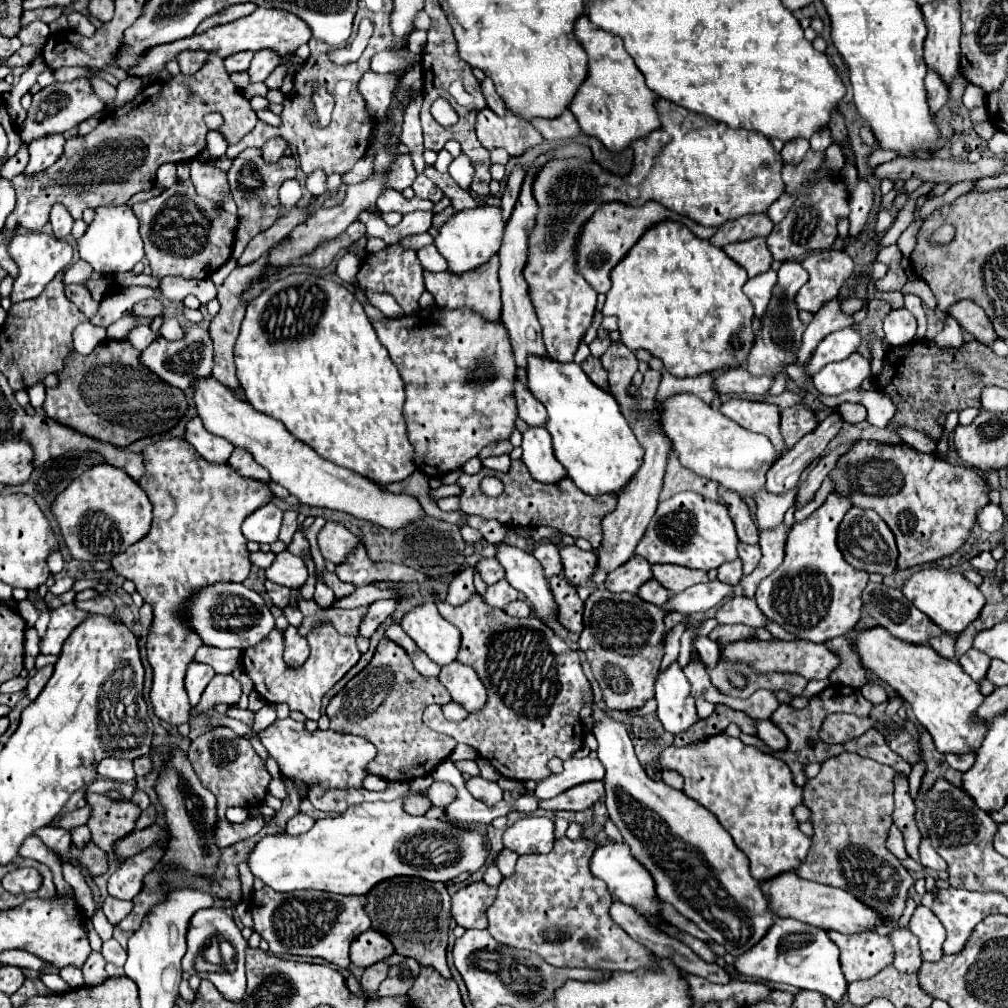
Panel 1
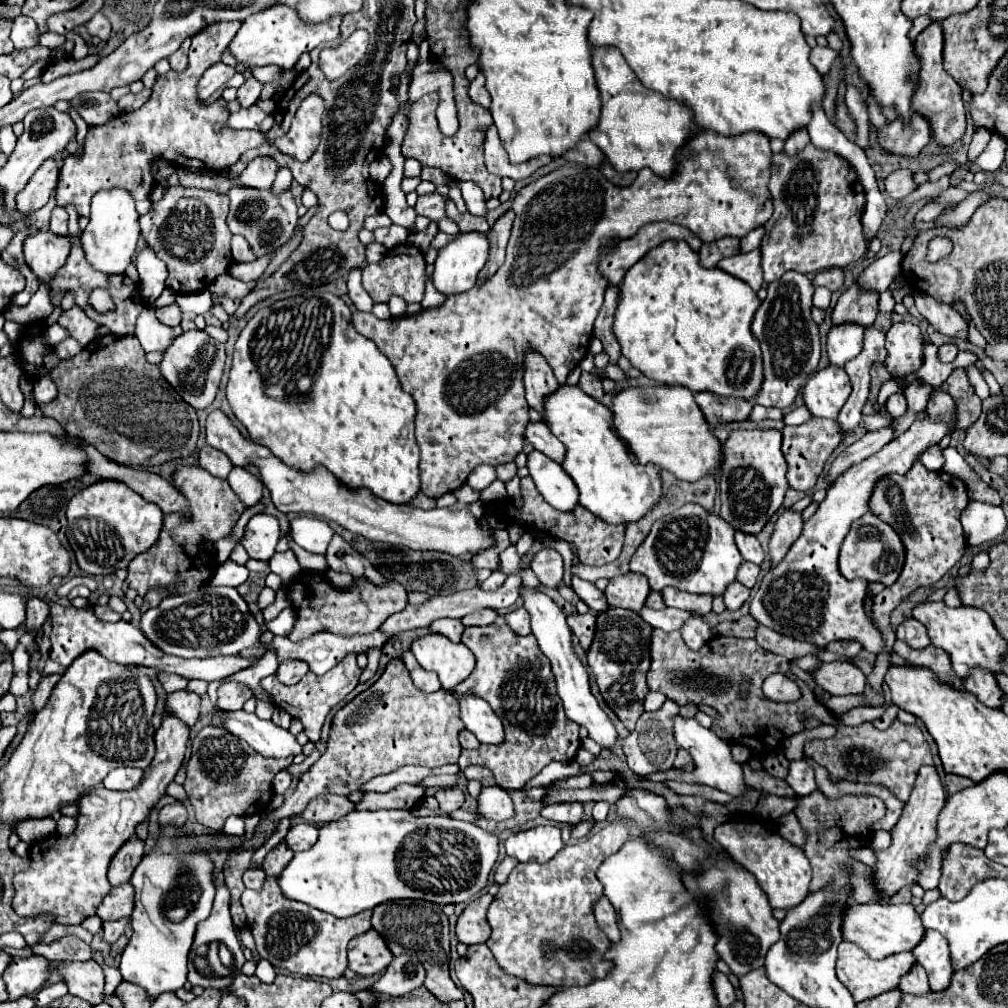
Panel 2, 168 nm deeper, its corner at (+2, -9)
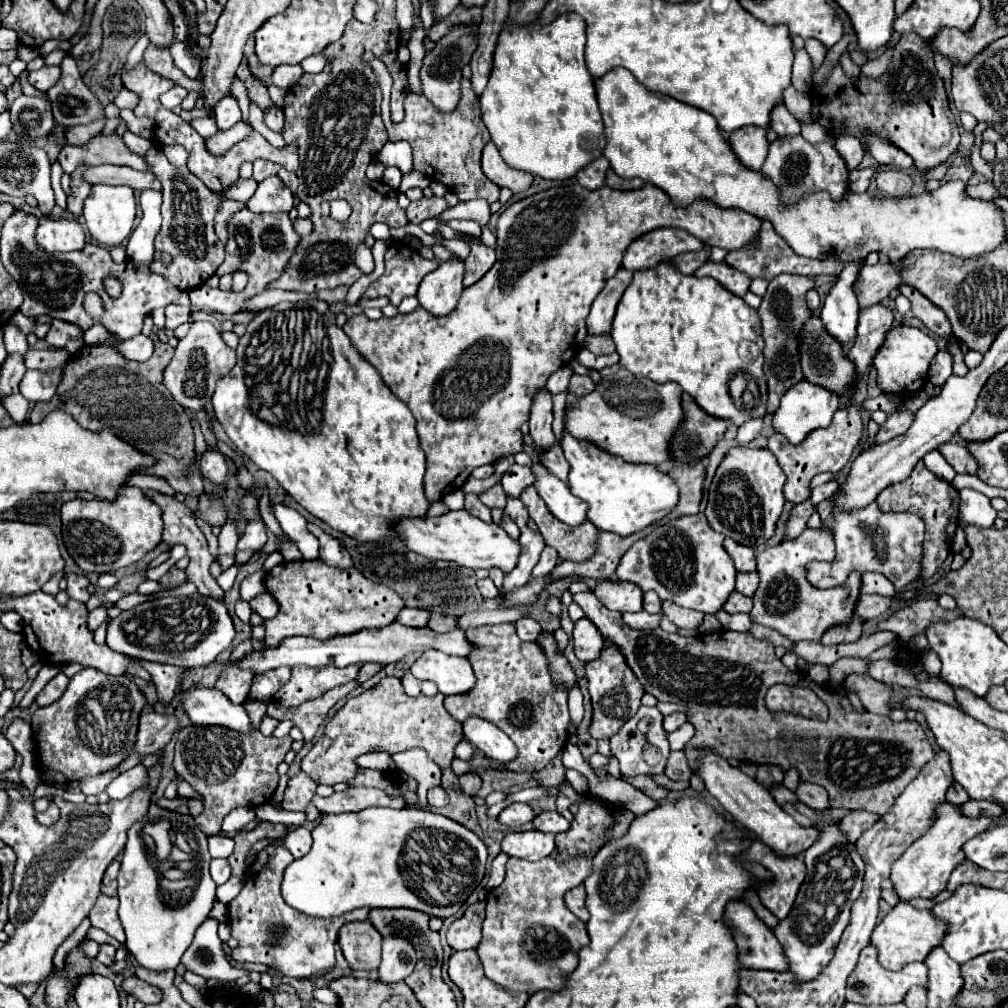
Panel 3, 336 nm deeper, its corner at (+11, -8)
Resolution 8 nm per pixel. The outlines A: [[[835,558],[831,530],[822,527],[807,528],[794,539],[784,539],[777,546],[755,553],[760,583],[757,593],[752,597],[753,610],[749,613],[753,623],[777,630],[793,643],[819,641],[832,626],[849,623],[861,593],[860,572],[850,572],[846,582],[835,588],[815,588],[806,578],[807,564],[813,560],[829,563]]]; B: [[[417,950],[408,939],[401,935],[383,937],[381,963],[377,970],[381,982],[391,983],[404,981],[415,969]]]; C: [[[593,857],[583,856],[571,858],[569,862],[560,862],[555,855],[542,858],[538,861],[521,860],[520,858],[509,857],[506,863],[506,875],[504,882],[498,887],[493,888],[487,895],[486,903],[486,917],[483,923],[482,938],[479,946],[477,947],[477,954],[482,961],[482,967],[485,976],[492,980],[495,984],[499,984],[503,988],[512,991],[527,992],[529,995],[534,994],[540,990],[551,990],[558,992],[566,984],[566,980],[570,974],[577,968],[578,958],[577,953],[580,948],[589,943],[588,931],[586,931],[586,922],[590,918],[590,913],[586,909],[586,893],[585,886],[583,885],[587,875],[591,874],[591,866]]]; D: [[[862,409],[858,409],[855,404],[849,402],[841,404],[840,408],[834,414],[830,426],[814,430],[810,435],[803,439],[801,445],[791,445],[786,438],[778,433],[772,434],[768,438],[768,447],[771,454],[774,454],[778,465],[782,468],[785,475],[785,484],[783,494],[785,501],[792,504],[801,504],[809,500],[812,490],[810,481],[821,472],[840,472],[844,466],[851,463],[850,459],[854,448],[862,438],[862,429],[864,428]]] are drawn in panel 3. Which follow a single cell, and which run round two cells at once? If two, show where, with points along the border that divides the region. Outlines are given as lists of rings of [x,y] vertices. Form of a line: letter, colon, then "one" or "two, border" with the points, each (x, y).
A: one
B: one
C: two, border (582, 884), (579, 883), (569, 889), (562, 896), (562, 900), (585, 923)
D: one

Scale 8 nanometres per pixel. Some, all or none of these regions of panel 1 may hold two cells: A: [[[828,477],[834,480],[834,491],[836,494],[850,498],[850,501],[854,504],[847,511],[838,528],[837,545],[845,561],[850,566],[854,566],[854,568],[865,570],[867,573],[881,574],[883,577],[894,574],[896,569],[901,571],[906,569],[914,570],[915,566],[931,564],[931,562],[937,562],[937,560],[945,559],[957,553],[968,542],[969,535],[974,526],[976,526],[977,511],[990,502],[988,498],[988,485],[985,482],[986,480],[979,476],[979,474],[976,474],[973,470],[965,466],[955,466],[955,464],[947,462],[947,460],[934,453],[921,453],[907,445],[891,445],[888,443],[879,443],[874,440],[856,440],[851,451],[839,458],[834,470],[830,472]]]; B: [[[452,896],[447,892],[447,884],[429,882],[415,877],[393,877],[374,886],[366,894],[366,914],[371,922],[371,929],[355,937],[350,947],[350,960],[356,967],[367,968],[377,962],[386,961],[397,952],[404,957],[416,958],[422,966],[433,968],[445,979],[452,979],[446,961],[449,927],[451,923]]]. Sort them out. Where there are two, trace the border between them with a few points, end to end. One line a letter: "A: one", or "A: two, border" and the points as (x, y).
A: two, border (853, 505), (872, 509), (886, 523), (894, 536), (898, 552), (896, 559), (897, 568)
B: two, border (371, 929), (379, 931), (390, 942), (395, 951)

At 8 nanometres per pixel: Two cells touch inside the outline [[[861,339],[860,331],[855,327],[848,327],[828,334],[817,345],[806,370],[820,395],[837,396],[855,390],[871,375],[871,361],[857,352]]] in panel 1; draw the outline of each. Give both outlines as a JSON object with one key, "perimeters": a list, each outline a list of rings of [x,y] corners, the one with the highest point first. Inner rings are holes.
{"perimeters":[[[[848,327],[828,334],[812,353],[811,361],[806,367],[808,375],[812,376],[832,362],[846,360],[859,350],[861,333],[855,327]]],[[[857,352],[846,360],[823,366],[823,369],[811,376],[811,380],[820,395],[837,396],[860,388],[861,382],[870,375],[871,361]]]]}

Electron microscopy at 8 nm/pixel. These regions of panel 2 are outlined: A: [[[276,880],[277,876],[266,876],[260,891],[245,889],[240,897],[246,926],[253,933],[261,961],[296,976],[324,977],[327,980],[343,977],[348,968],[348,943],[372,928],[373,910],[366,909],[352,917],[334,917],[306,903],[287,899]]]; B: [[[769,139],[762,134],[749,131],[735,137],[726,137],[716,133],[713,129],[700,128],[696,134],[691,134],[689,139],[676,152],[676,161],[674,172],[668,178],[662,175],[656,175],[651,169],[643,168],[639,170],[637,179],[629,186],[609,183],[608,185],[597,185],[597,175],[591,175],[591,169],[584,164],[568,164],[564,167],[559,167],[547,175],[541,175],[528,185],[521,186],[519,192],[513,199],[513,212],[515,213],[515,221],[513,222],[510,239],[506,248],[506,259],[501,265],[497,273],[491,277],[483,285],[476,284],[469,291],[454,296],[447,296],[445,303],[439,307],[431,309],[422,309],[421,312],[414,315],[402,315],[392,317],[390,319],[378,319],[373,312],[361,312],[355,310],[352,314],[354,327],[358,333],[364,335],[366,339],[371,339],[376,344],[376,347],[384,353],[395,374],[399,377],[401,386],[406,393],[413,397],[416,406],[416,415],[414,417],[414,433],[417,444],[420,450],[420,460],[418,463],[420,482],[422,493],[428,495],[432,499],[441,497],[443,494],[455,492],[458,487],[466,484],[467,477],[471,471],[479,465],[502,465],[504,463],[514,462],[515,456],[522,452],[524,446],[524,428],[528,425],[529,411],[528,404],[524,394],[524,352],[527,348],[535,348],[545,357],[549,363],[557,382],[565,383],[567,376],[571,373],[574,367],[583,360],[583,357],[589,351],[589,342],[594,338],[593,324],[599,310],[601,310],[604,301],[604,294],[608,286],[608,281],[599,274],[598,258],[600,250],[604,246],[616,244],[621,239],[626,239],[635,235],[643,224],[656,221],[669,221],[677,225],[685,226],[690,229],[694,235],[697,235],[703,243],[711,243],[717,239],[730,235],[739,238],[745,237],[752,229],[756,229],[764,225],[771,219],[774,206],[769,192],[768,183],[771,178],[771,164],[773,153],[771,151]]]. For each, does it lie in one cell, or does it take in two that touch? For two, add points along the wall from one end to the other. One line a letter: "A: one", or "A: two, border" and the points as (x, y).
A: one
B: one

